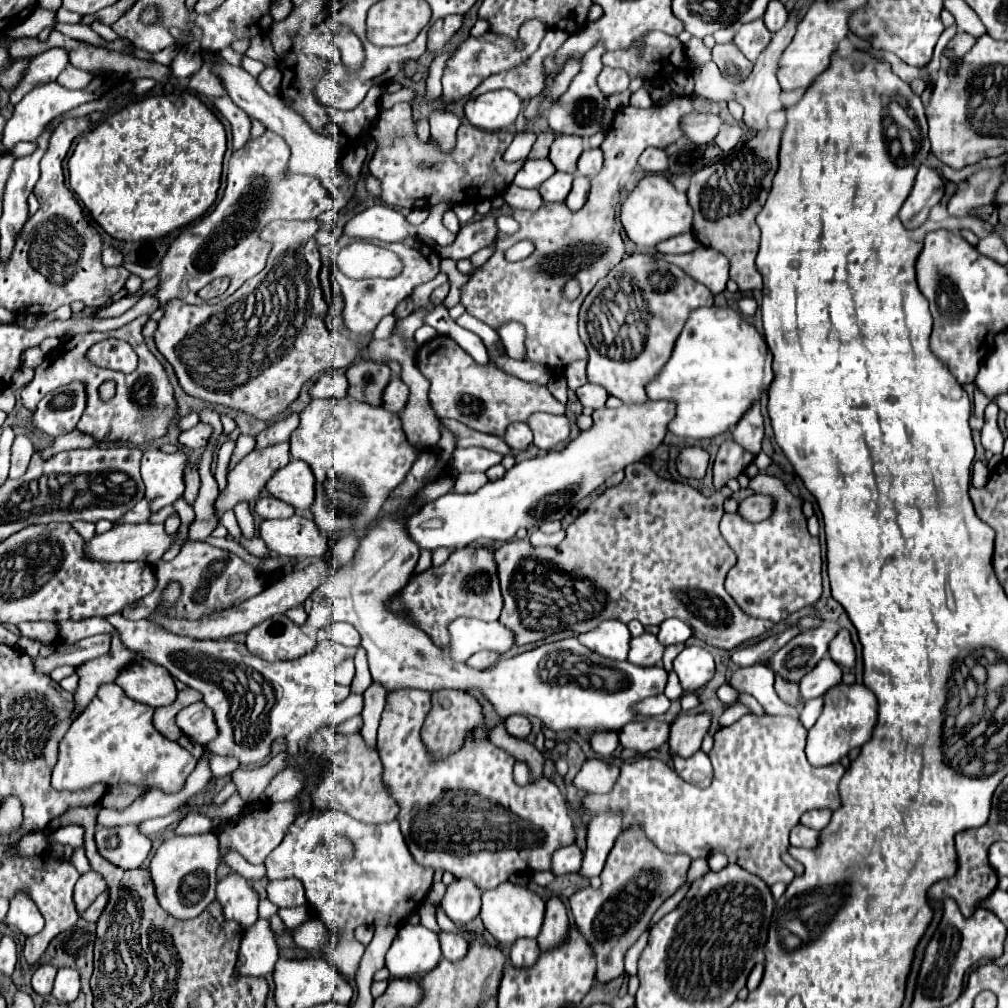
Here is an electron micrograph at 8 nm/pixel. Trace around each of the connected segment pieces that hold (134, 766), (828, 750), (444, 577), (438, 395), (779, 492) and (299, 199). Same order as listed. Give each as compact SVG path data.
M115 683L101 685L93 701L85 707L85 711L71 723L63 739L59 741L59 759L53 769L51 785L53 789L87 789L95 783L131 783L137 787L159 789L163 793L179 793L185 787L187 775L195 767L195 757L175 741L165 739L151 723L153 709L149 705L141 705L129 699L121 687Z
M837 685L825 693L825 707L817 723L809 729L807 759L815 767L833 765L855 747L863 747L877 725L877 699L865 685Z
M481 545L455 549L443 565L413 577L393 599L389 599L387 607L397 615L407 613L413 625L425 631L437 647L443 647L447 643L447 625L457 617L497 621L503 609L503 597L499 589L493 549Z
M437 335L429 343L421 345L417 351L417 367L419 371L429 379L431 389L429 389L429 401L431 407L439 413L439 417L449 417L465 423L471 429L477 429L481 433L491 433L497 437L505 437L505 431L511 423L515 421L527 421L533 413L551 413L551 415L565 415L565 405L559 403L543 385L537 383L525 383L517 377L511 377L503 371L499 371L493 363L487 367L477 365L451 337Z
M755 475L749 479L749 486L756 494L775 497L773 517L749 523L739 513L725 513L721 519L721 535L727 545L735 551L737 563L727 573L725 589L727 593L757 619L769 619L773 623L785 621L791 613L813 605L823 593L823 559L821 545L817 537L811 537L807 531L807 519L801 511L801 529L799 529L799 509L801 501L793 497L777 477Z
M265 131L257 139L249 139L245 147L233 151L229 159L227 187L223 199L201 221L189 225L169 247L167 255L161 261L159 271L159 291L157 299L165 305L169 299L179 297L185 303L201 305L205 303L197 291L203 289L217 277L229 277L231 285L225 295L211 301L219 303L227 299L235 289L239 289L249 277L263 271L271 243L261 241L261 229L273 219L315 219L327 209L343 209L355 193L355 185L347 191L341 191L337 199L331 199L331 193L321 185L313 175L287 175L291 151L281 135Z

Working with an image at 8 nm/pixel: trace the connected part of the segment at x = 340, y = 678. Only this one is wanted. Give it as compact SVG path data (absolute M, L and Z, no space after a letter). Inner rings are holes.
M347 661L347 663L343 663L343 665L341 665L341 667L337 667L337 671L335 671L337 683L341 683L341 685L351 685L351 681L353 681L353 675L355 675L353 661Z

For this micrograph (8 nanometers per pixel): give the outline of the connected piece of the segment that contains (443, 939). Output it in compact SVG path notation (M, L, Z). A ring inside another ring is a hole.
M445 931L439 933L439 943L441 943L443 957L449 959L449 961L459 961L469 951L467 941L461 935L457 935L457 933L445 933Z

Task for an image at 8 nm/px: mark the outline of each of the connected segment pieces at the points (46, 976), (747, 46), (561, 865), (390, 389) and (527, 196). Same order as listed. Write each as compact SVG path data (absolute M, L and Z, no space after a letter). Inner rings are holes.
M41 965L41 967L33 973L33 979L31 979L33 991L35 991L37 995L51 995L53 983L55 983L55 975L57 975L57 969L55 969L53 965Z
M755 19L755 21L745 23L745 25L737 31L737 35L735 35L735 39L733 39L733 43L739 47L739 51L741 51L749 61L757 61L759 53L769 45L769 41L771 41L771 33L769 33L769 29L765 27L763 19Z
M577 843L569 845L569 847L561 847L559 851L553 853L553 863L551 863L551 871L555 875L567 875L567 873L579 873L583 863L583 851L579 849Z
M393 377L383 393L383 409L399 413L405 409L407 399L409 399L409 387L399 377Z
M509 185L503 193L503 199L513 207L513 209L529 209L529 211L537 211L541 207L541 195L539 191L529 191L529 189L521 189L517 185Z

